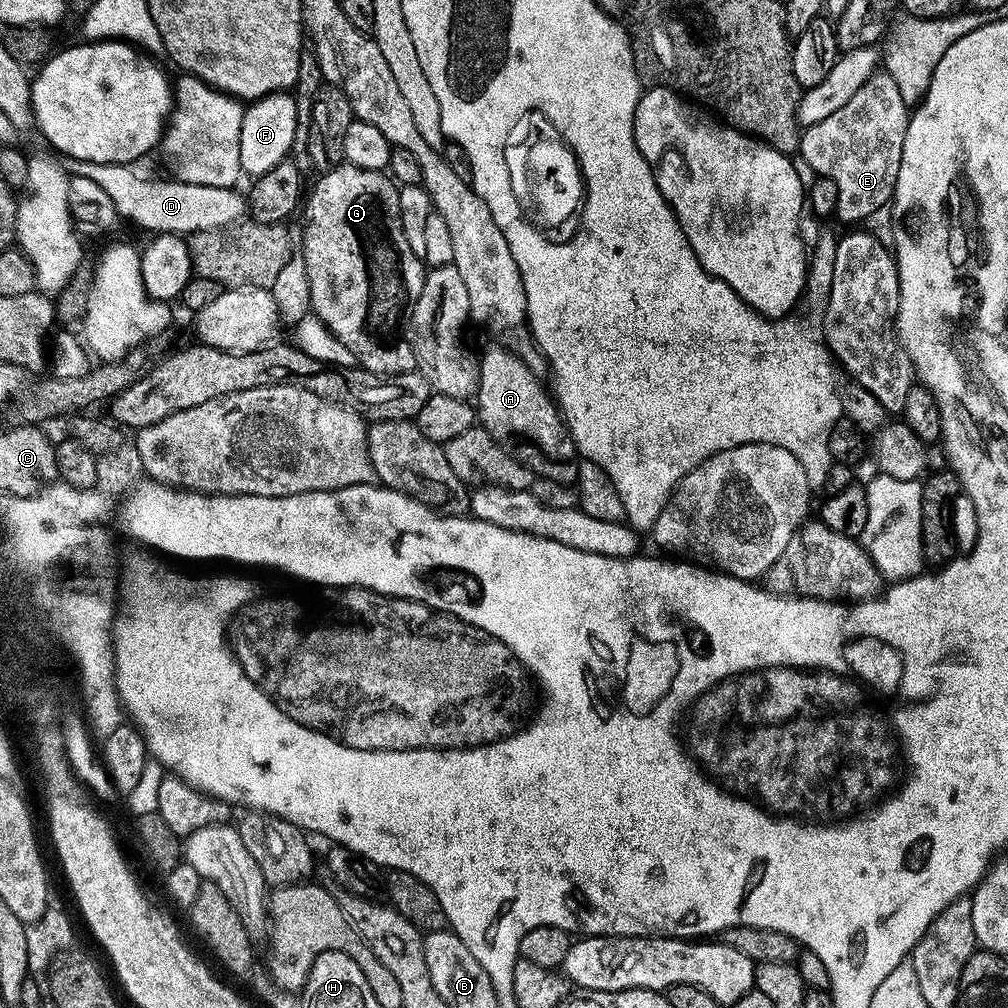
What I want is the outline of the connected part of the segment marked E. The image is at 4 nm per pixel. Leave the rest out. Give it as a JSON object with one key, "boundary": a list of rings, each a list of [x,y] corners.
{"boundary":[[[875,74],[869,78],[866,83],[861,86],[861,89],[854,94],[854,98],[850,102],[846,103],[846,106],[839,107],[834,114],[830,114],[828,118],[823,118],[822,121],[816,125],[810,125],[803,129],[800,137],[800,147],[798,149],[799,155],[804,155],[804,160],[813,168],[813,173],[816,176],[825,176],[830,178],[834,182],[834,186],[838,186],[838,206],[836,207],[835,219],[845,220],[846,223],[852,224],[848,226],[856,226],[859,220],[864,220],[867,216],[875,214],[879,208],[887,209],[891,205],[896,194],[896,183],[898,182],[898,170],[902,166],[902,150],[904,149],[904,143],[906,142],[906,130],[908,129],[908,122],[910,119],[909,105],[904,103],[902,94],[898,90],[898,86],[894,78],[887,74]]]}

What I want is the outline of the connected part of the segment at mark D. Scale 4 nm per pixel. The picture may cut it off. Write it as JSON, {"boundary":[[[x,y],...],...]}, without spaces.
{"boundary":[[[64,156],[59,165],[69,177],[91,178],[97,186],[102,186],[102,191],[112,199],[120,217],[125,221],[133,220],[148,234],[211,232],[213,228],[227,228],[237,223],[243,217],[240,215],[246,212],[245,197],[241,193],[239,196],[236,188],[198,186],[175,178],[152,184],[151,178],[135,172],[132,164],[99,164],[73,156]]]}

